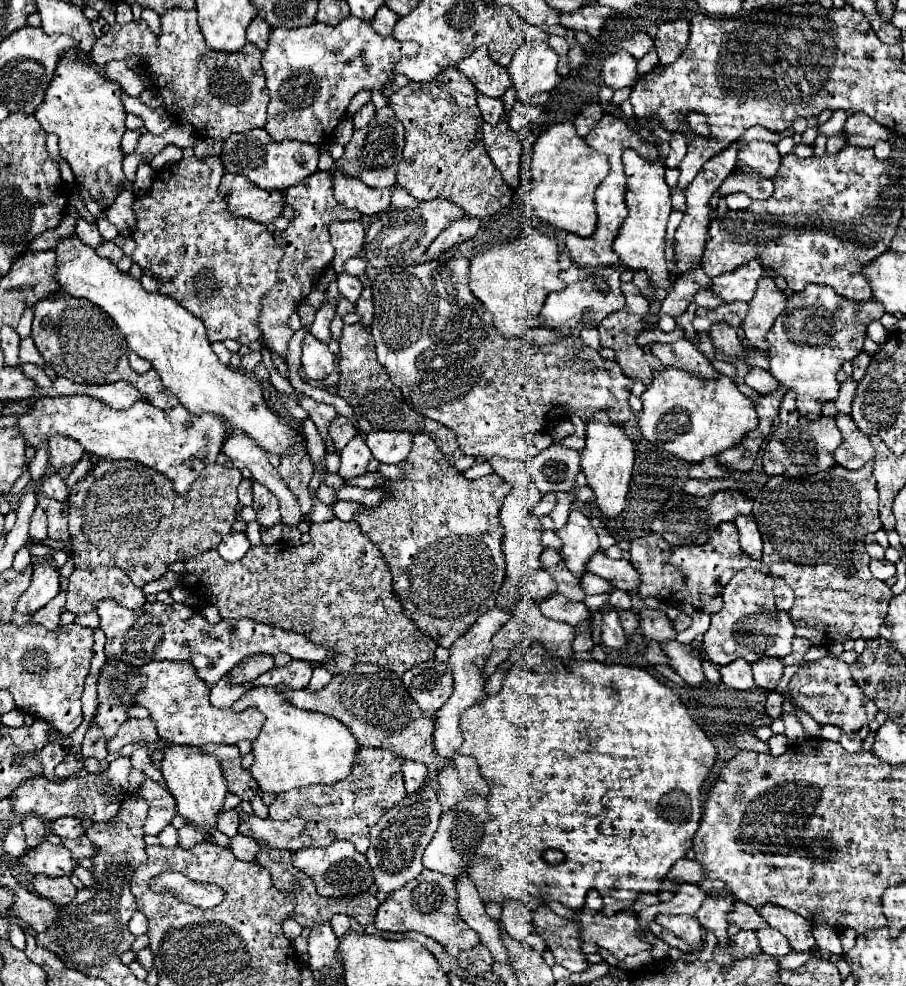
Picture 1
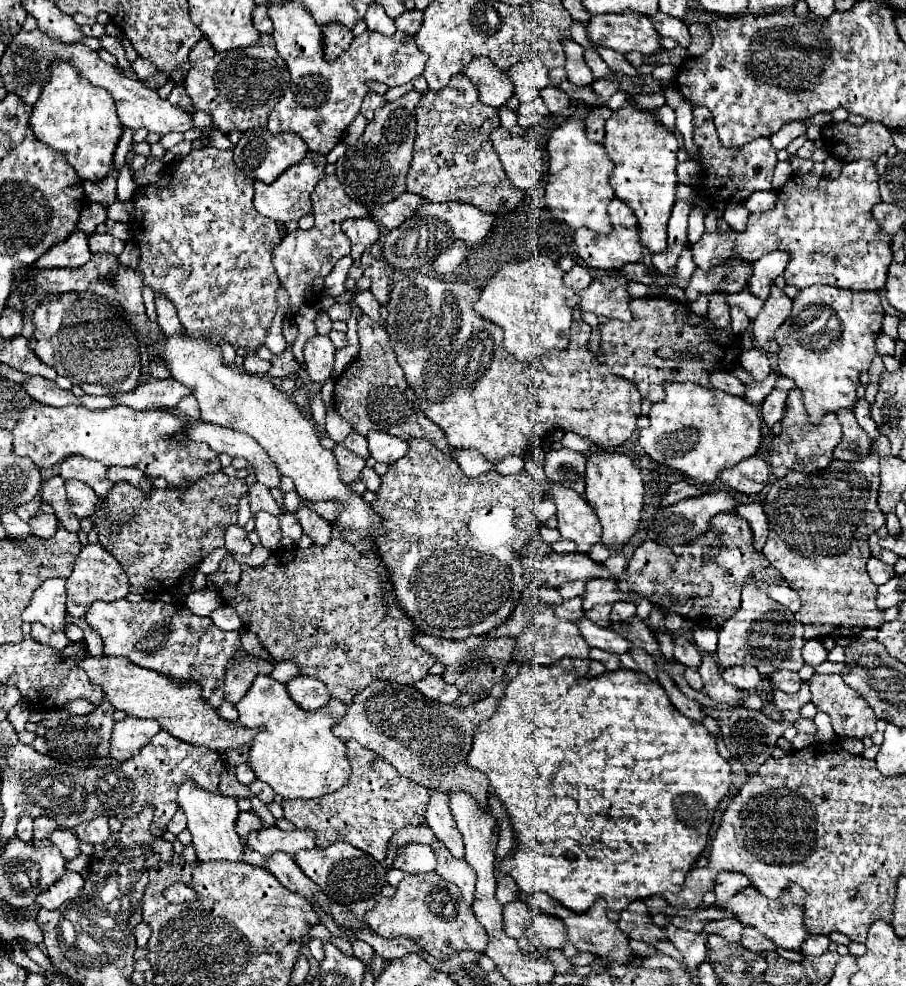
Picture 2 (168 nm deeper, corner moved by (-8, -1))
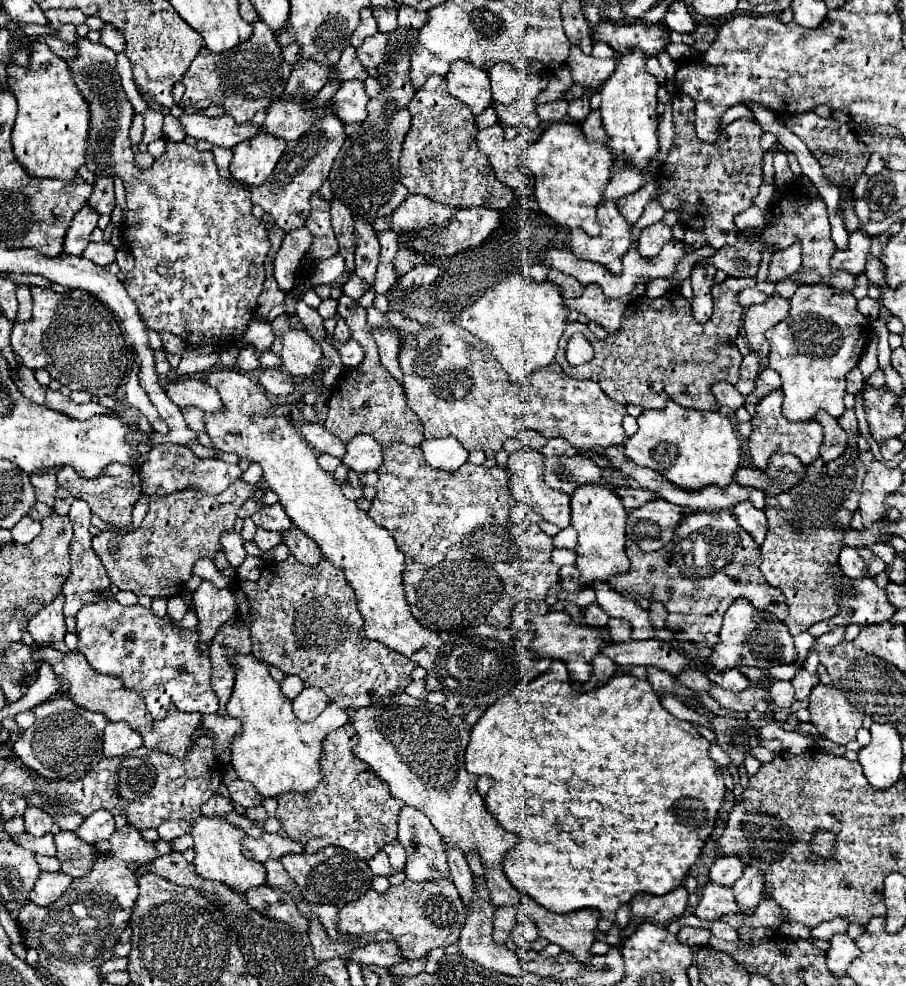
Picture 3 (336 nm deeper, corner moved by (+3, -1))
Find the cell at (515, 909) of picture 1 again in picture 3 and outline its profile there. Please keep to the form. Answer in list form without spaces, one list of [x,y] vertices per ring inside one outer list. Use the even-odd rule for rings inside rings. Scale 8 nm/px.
[[[511,905],[497,907],[495,915],[493,915],[493,939],[495,939],[495,943],[503,945],[509,939],[513,927],[515,927],[515,907],[511,907]]]

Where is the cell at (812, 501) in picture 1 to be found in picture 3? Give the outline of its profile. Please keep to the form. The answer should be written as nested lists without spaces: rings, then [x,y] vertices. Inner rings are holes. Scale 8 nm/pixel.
[[[847,409],[837,421],[849,435],[847,451],[829,463],[817,459],[807,467],[805,479],[789,493],[767,497],[765,515],[769,521],[769,531],[761,545],[761,573],[769,585],[783,591],[789,603],[789,617],[785,619],[785,625],[793,637],[819,621],[829,621],[837,613],[839,591],[831,585],[833,579],[827,575],[827,569],[839,567],[837,555],[843,547],[843,535],[861,497],[865,467],[859,461],[857,451],[859,431],[855,409]]]

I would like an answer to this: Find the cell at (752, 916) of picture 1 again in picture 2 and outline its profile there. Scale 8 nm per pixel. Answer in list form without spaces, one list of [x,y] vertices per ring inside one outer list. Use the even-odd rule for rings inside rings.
[[[722,919],[722,921],[708,921],[704,925],[704,933],[718,933],[722,935],[726,941],[732,943],[740,943],[742,941],[742,931],[746,927],[742,927],[742,923],[738,923],[738,919]]]

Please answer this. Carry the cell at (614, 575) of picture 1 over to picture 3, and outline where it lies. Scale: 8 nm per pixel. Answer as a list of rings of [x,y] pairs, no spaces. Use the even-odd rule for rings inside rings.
[[[397,441],[383,447],[383,463],[377,475],[377,495],[367,515],[379,527],[387,529],[397,547],[405,553],[407,569],[403,585],[411,613],[421,625],[433,631],[455,631],[481,623],[509,627],[511,611],[521,601],[545,599],[547,589],[559,583],[559,567],[551,563],[551,537],[545,535],[537,523],[517,525],[509,517],[515,497],[507,487],[507,467],[495,465],[487,469],[483,465],[465,463],[457,471],[439,471],[427,465],[421,447],[409,447]]]

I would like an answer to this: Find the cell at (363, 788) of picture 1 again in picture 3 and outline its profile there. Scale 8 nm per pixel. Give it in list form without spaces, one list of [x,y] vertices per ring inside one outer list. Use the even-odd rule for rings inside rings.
[[[349,723],[329,733],[319,759],[323,773],[319,787],[307,795],[295,795],[295,791],[289,791],[277,799],[279,807],[275,817],[281,821],[291,839],[303,843],[305,853],[317,853],[327,845],[335,845],[369,861],[387,843],[397,839],[397,815],[403,801],[395,799],[389,793],[387,783],[383,783],[371,767],[367,767],[367,763],[355,757],[351,751],[355,741],[357,735]]]

